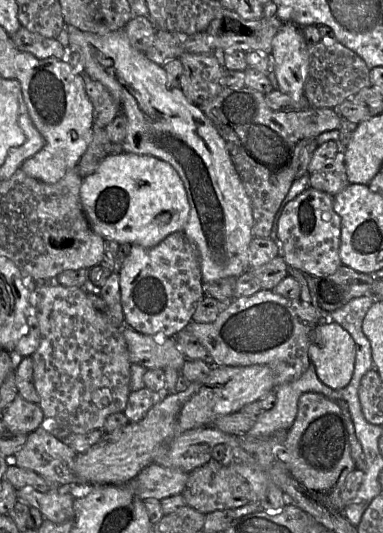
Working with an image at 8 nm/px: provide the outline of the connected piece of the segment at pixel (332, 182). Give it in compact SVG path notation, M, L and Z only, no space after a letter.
M339 150L336 156L327 161L318 171L309 176L310 187L332 196L343 191L350 183L347 178L345 153Z

